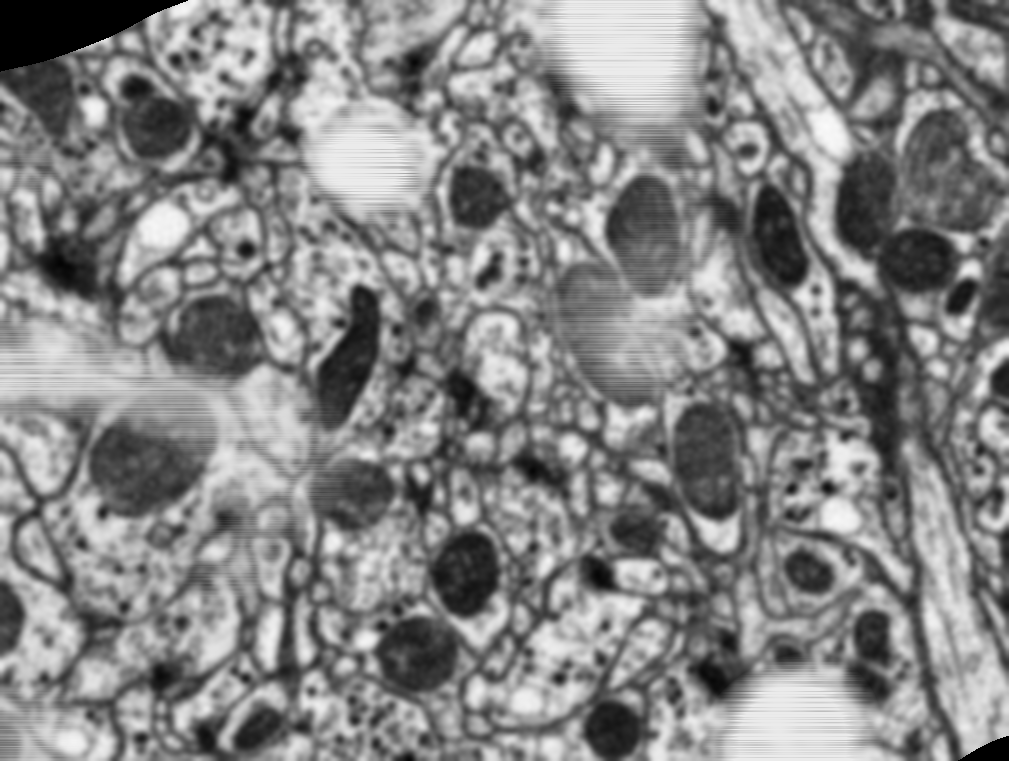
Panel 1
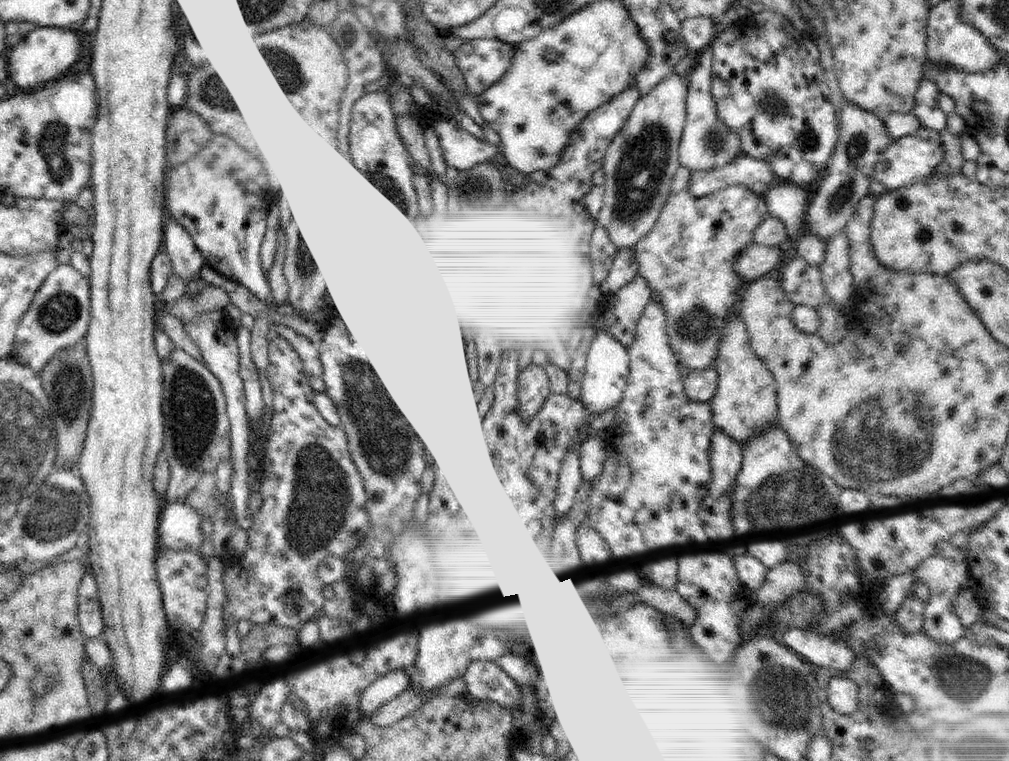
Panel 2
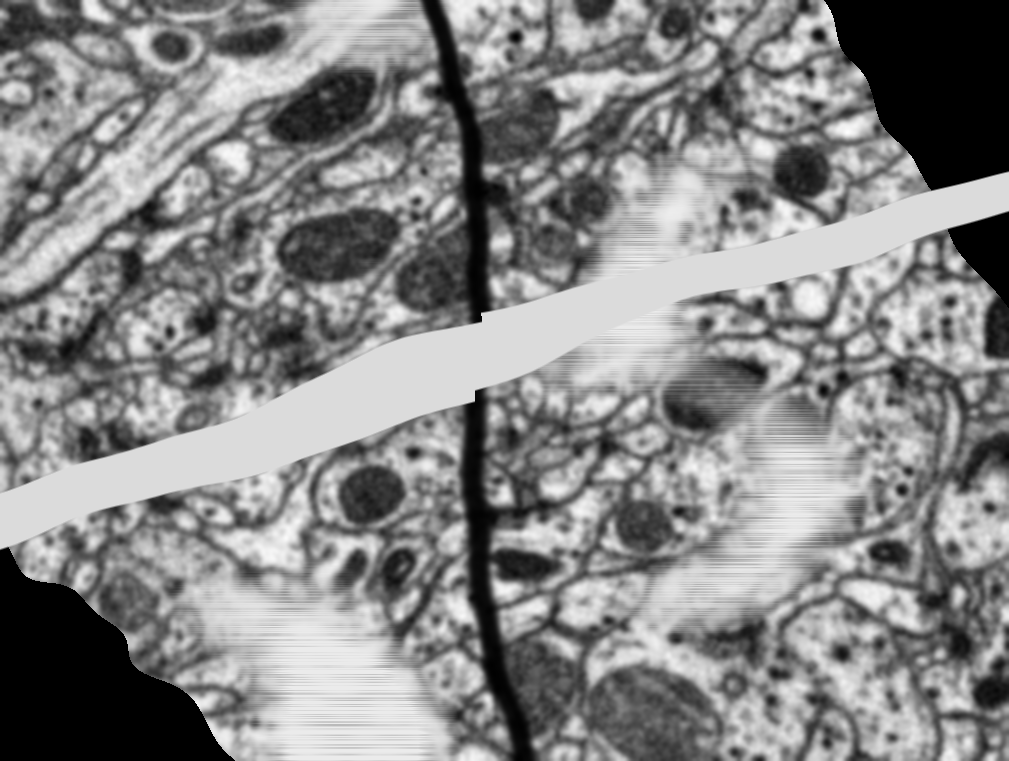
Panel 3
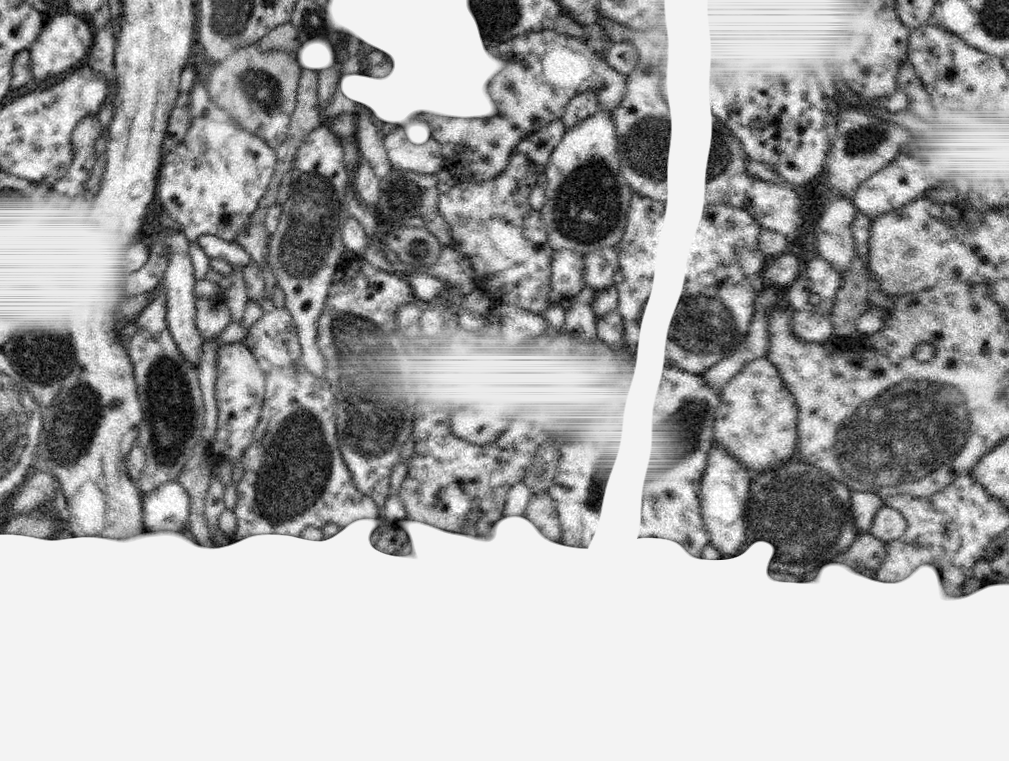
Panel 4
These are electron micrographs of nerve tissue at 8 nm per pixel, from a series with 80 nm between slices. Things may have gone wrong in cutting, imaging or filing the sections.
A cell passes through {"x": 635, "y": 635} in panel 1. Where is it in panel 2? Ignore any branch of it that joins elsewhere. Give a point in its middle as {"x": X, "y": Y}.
{"x": 485, "y": 61}

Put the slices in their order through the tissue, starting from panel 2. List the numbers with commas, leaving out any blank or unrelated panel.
2, 3, 4, 1

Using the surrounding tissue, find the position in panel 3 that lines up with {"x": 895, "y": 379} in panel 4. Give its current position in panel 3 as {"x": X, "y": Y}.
{"x": 694, "y": 678}

